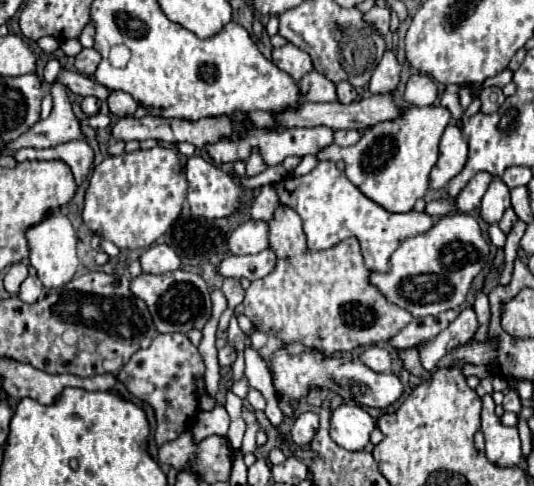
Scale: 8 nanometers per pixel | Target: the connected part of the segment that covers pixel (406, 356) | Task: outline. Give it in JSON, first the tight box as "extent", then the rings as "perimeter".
{"extent":[399,348,425,376],"perimeter":[[[411,348],[411,350],[401,350],[399,352],[399,358],[401,358],[401,362],[403,362],[403,366],[411,372],[411,374],[415,374],[415,376],[425,376],[425,370],[421,368],[421,364],[419,364],[419,356],[417,356],[417,348]]]}

